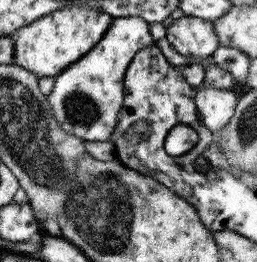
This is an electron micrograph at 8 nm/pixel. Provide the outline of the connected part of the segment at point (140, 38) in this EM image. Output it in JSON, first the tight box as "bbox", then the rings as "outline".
{"bbox":[48,16,154,141],"outline":[[[136,16],[114,19],[110,31],[89,54],[54,77],[53,91],[48,96],[54,119],[66,132],[84,141],[110,141],[124,102],[124,75],[138,51],[154,43],[148,20]]]}

